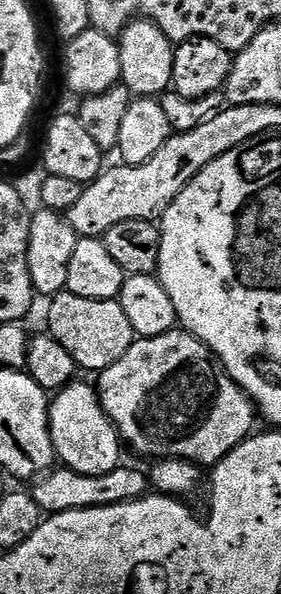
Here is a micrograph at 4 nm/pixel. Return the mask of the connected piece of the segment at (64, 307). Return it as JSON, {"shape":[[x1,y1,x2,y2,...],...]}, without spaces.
{"shape":[[67,292,55,295,48,306,47,333,52,335,70,356,74,356,77,367,81,371,99,372,110,368,122,356,126,356,132,343,136,341,134,328,130,328,130,320,126,312,122,312,122,304,114,298,110,300,86,300,86,296,74,296]]}

